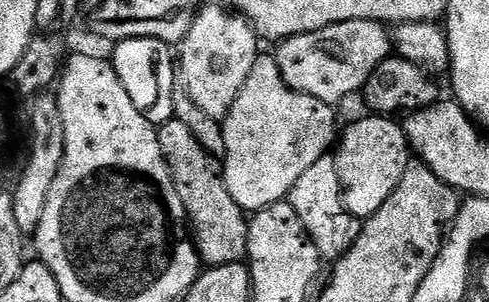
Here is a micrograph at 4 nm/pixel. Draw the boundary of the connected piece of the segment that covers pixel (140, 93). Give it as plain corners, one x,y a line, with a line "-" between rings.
130,38
114,43
113,50
113,65
121,84
125,84
125,92
129,92
129,100
133,100
133,104
137,104
137,108
146,113
156,128
170,122
177,81
177,62
172,47
156,38

